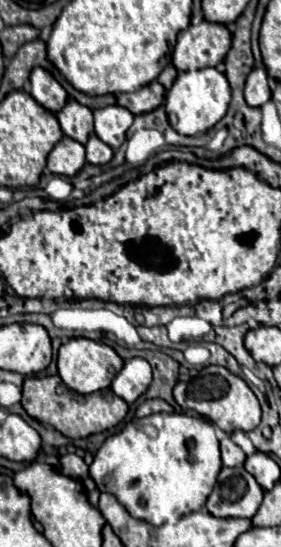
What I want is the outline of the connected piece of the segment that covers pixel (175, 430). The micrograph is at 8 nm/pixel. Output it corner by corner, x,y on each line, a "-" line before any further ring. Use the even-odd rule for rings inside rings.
152,413
128,421
120,433
102,443
90,465
90,477
100,491
116,495
132,517
162,525
170,517
200,511
220,469
220,445
212,421
198,415

